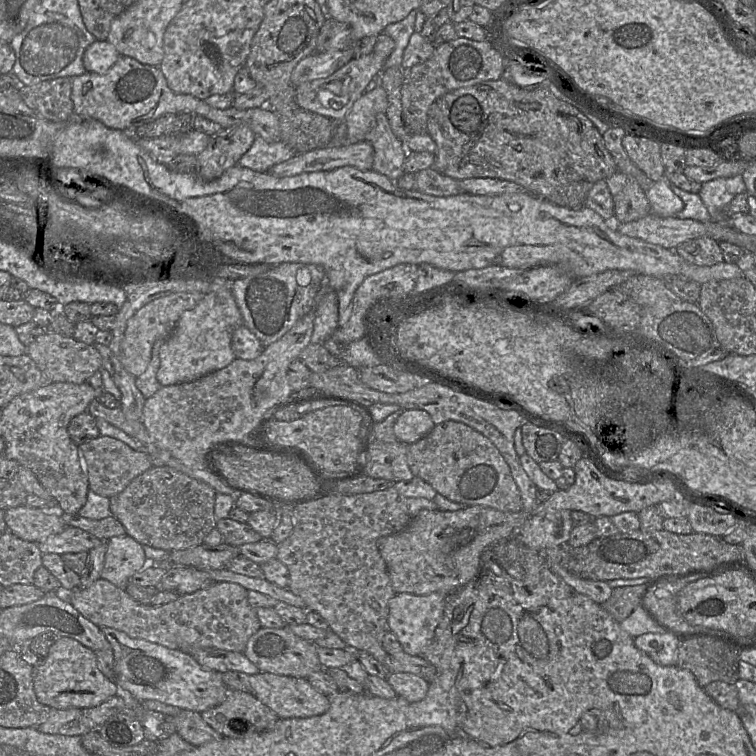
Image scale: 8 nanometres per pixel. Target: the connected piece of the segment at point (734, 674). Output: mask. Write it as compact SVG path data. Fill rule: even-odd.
M692 637L680 641L676 666L692 672L702 688L714 681L735 684L740 679L740 653L717 638Z

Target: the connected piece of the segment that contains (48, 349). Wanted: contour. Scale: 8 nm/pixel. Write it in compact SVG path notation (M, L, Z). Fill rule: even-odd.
M45 332L26 346L26 353L32 358L42 374L51 382L81 384L102 368L101 355L93 344L86 344L55 332Z

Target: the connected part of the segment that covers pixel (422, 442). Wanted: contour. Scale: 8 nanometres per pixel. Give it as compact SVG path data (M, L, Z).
M448 420L435 425L426 436L407 446L406 460L413 476L423 479L438 494L451 501L467 506L490 507L504 512L522 510L520 491L507 462L488 438L464 423Z

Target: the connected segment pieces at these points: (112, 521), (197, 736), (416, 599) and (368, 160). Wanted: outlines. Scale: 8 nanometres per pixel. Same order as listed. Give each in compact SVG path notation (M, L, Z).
M64 512L60 514L66 526L78 527L105 542L112 537L127 534L123 524L113 515L100 520L93 520L80 516L78 513Z
M181 709L173 717L173 721L176 727L175 732L193 746L201 746L223 737L207 724L197 711Z
M433 592L425 595L395 593L389 600L387 629L395 634L404 652L419 656L431 642L444 613L446 594L448 593Z
M361 141L296 154L293 158L274 165L267 173L282 178L316 171L331 171L344 166L354 166L367 171L372 170L373 160L372 145Z

